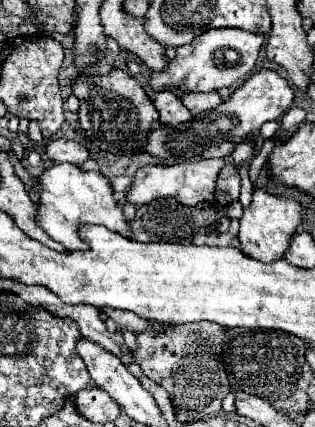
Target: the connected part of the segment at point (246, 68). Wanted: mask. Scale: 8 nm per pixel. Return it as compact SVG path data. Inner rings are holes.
M216 28L206 30L196 36L188 46L176 48L176 58L168 62L168 66L160 72L152 70L146 82L150 94L160 90L182 90L182 92L214 92L226 86L232 86L242 76L246 76L258 58L258 52L264 44L262 34L252 34L236 28Z

